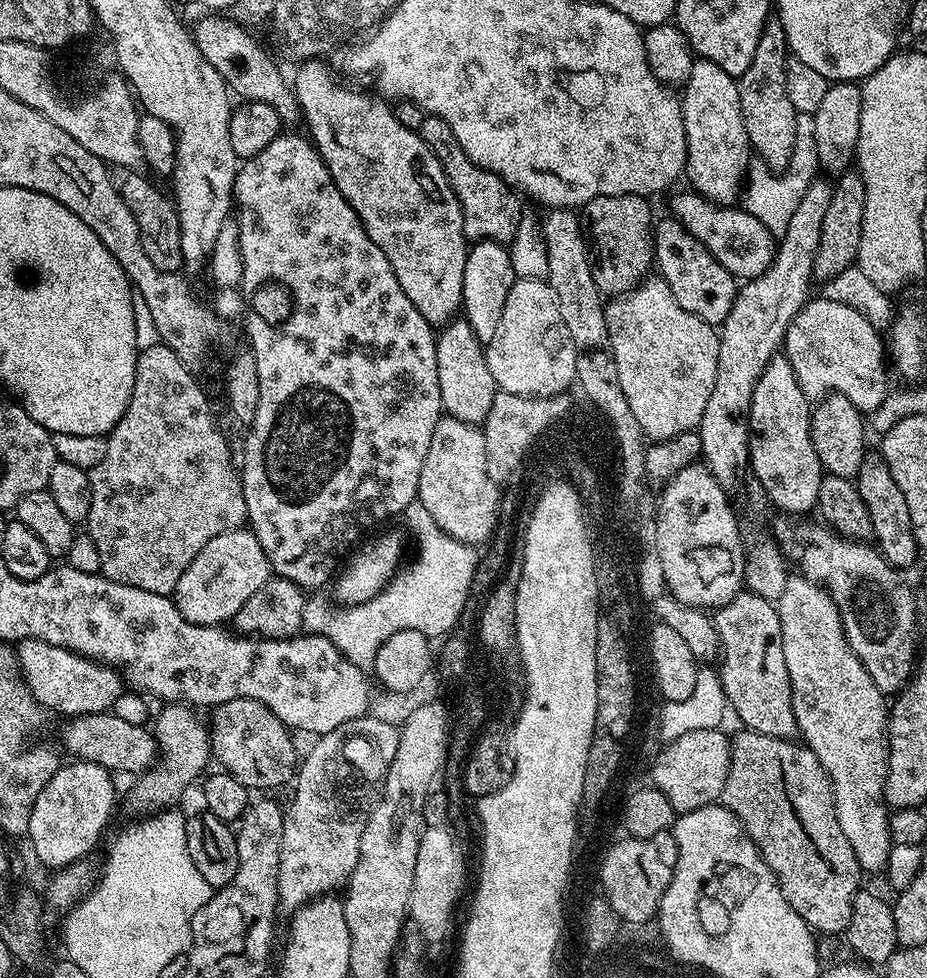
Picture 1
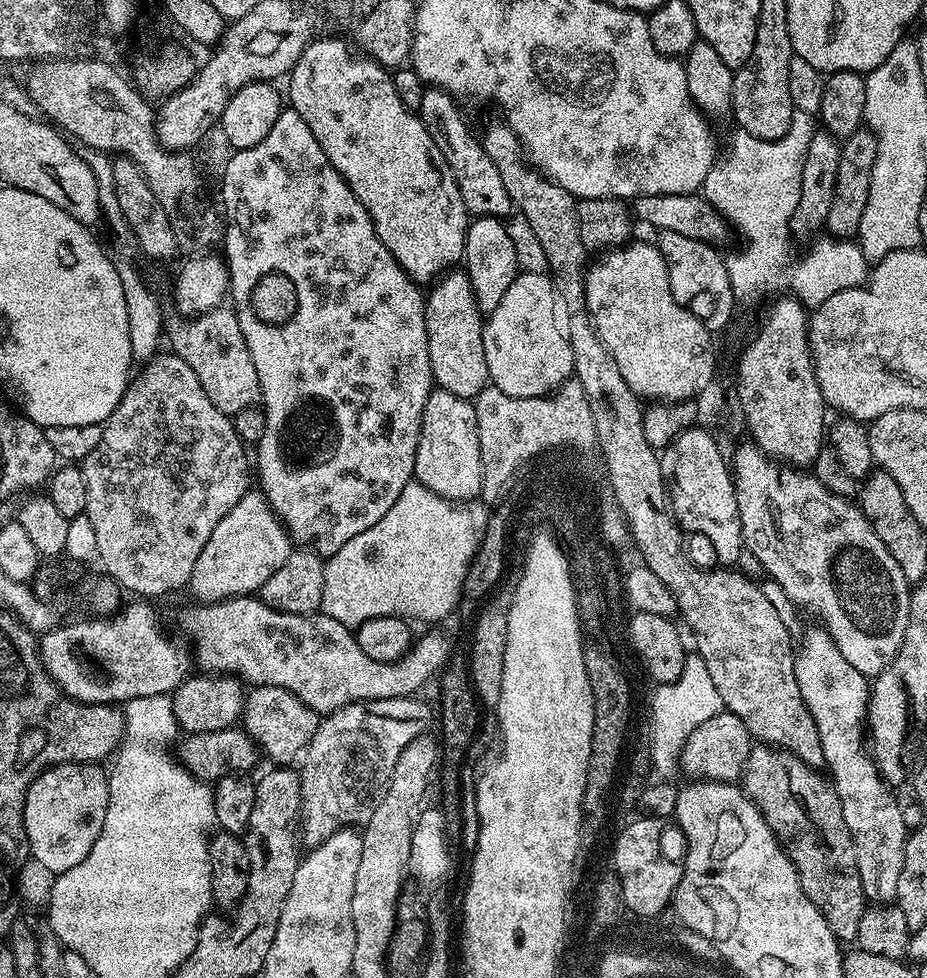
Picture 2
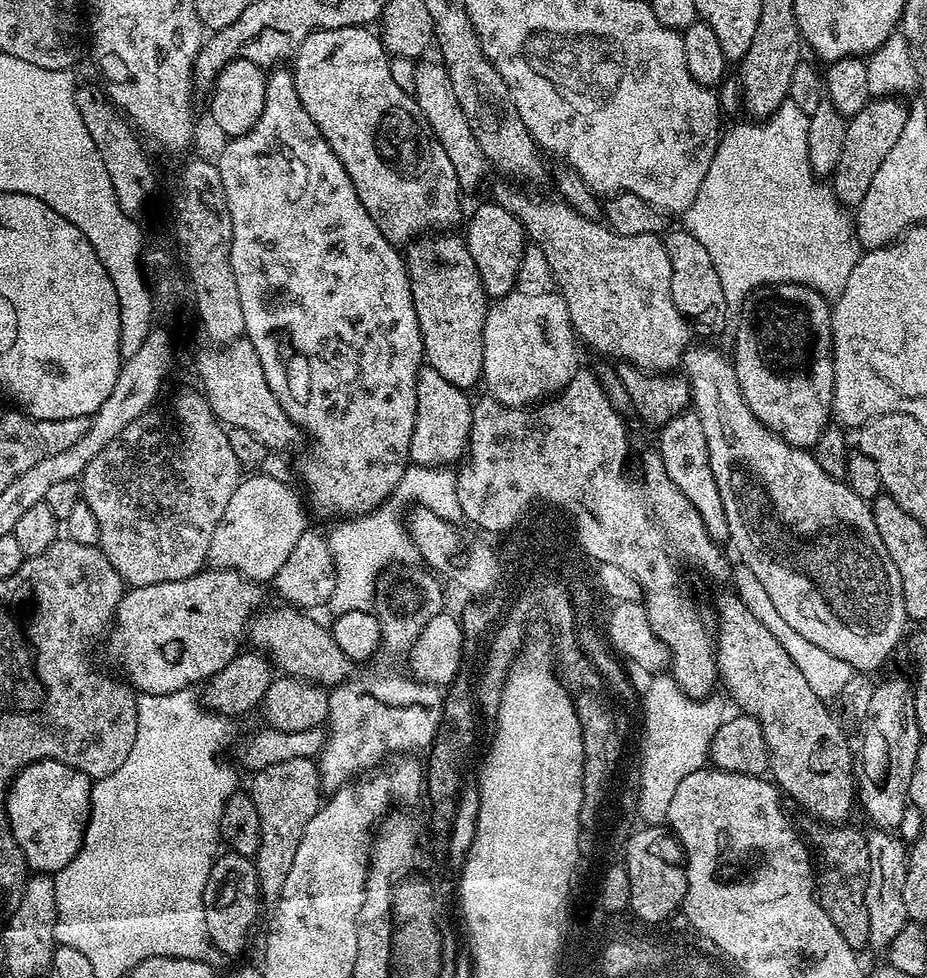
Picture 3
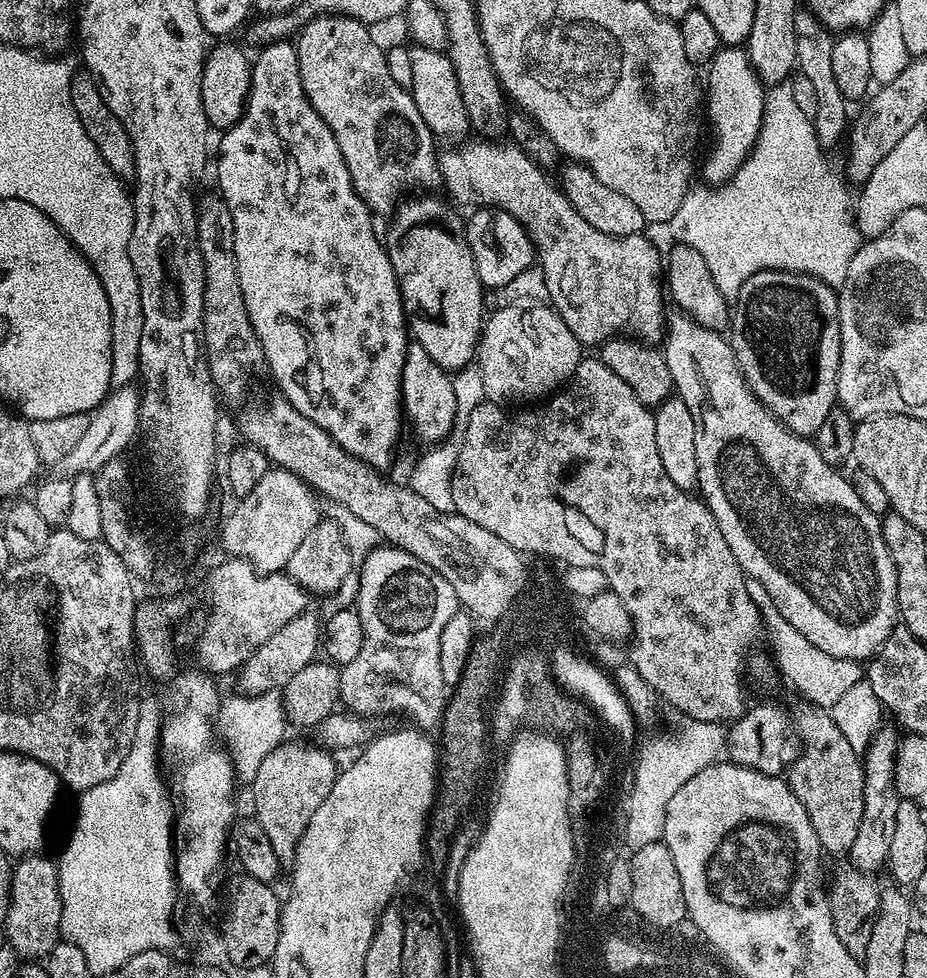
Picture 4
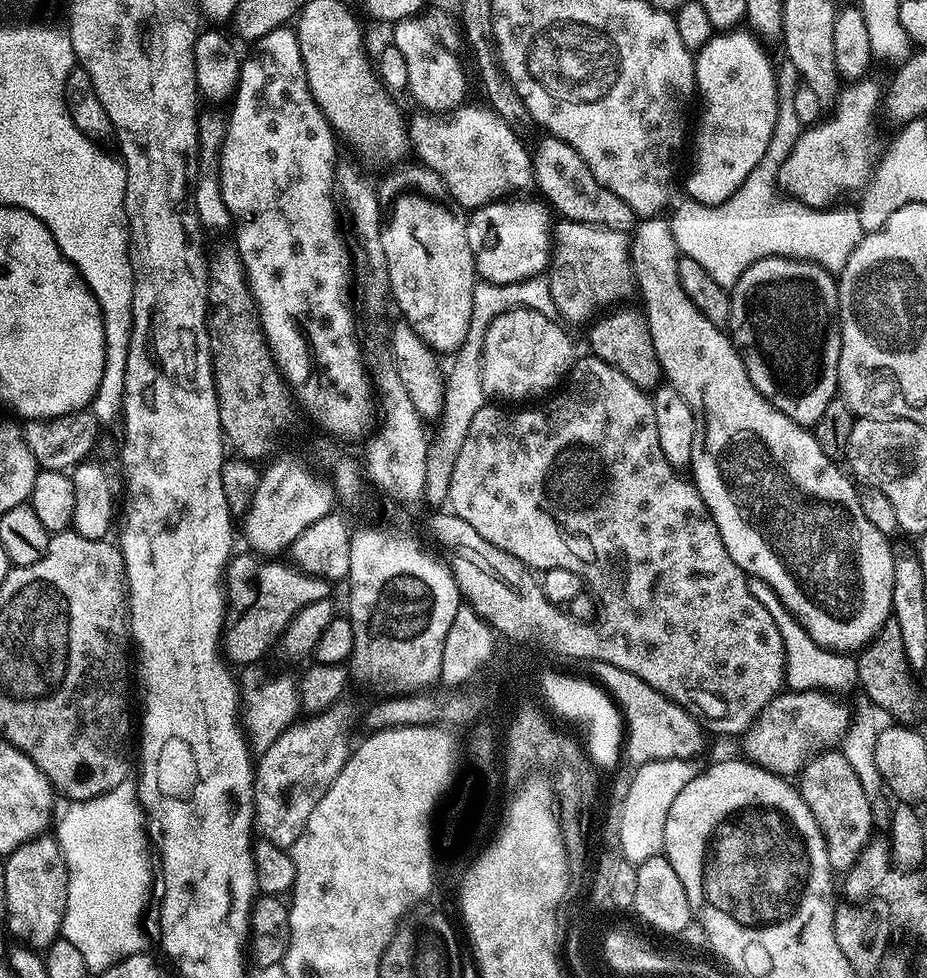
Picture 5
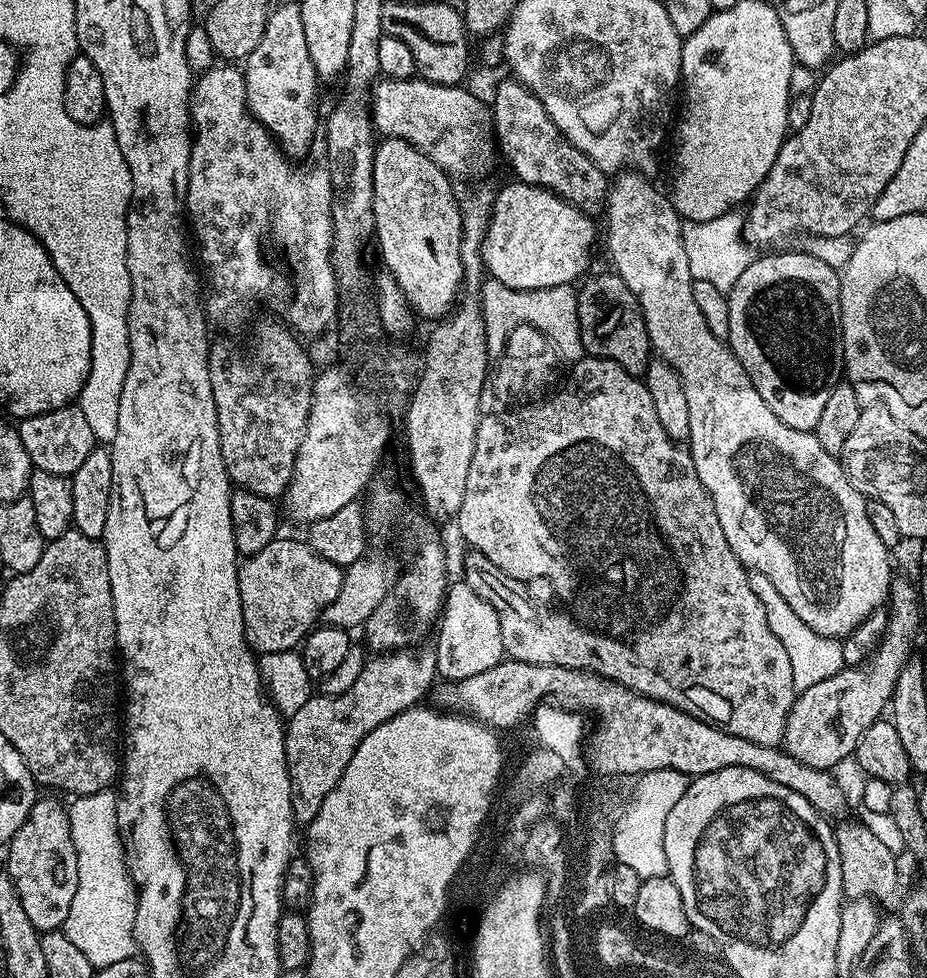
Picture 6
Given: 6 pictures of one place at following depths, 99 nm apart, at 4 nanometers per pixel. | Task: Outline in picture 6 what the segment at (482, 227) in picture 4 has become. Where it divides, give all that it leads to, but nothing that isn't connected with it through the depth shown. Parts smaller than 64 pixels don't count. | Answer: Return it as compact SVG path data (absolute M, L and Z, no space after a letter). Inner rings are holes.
M511 183L496 192L496 201L492 203L492 217L482 242L482 258L487 275L514 290L538 290L579 281L589 271L592 247L596 244L593 217L574 207L570 201L556 196L549 188L541 188L539 184Z

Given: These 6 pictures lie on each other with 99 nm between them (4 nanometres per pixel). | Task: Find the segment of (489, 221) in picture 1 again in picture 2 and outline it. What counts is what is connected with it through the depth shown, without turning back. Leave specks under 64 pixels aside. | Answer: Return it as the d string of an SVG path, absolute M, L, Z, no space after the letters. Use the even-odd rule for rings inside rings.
M428 86L422 94L422 104L418 115L426 126L426 130L434 138L438 150L442 150L446 162L452 168L454 178L458 182L458 190L462 194L462 202L467 206L469 213L473 217L507 217L513 211L512 199L510 194L506 194L506 186L502 186L498 166L490 162L490 154L486 154L483 143L477 137L476 140L472 137L472 132L468 129L459 106L461 107L457 97L449 95L441 88Z

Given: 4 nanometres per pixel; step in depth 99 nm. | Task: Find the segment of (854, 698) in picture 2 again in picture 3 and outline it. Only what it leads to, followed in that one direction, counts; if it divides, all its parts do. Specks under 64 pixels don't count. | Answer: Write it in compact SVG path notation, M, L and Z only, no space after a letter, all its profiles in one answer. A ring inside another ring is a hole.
M872 830L866 836L868 842L868 881L866 882L866 914L870 914L869 945L874 949L887 950L897 934L902 931L904 924L909 923L906 914L906 902L902 902L902 886L908 869L908 852L906 844L888 830Z

